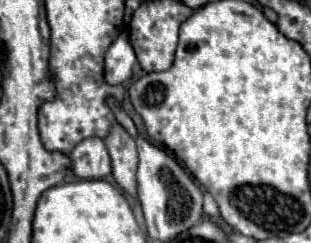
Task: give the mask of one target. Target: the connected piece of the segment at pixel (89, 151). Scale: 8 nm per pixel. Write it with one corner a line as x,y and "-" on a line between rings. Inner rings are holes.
96,137
76,145
76,149
70,153
70,161
74,175
80,179
102,179
112,171
106,145

